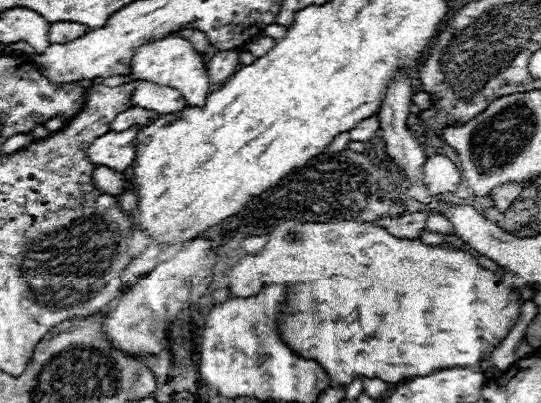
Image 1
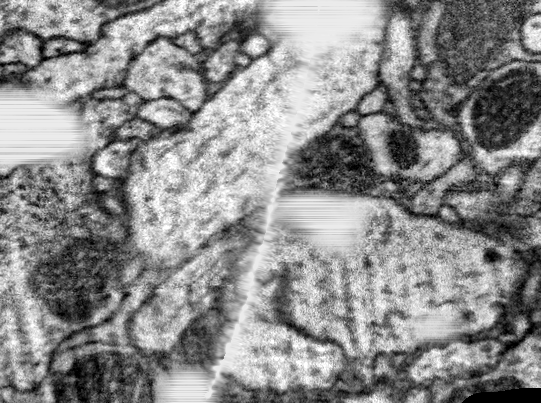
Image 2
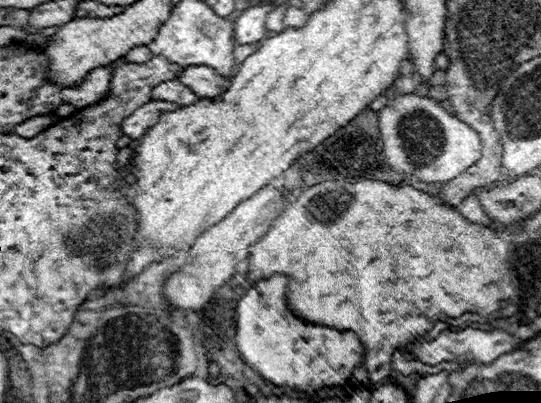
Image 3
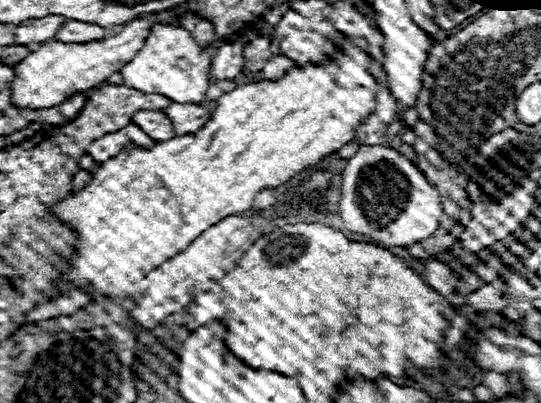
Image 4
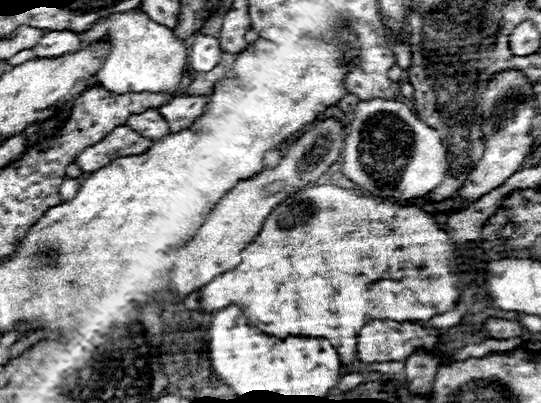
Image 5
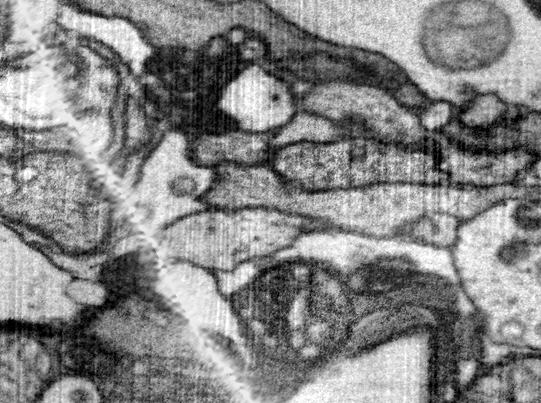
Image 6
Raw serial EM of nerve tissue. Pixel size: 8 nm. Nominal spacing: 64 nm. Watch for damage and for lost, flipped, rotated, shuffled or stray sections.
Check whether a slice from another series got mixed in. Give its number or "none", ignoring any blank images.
6

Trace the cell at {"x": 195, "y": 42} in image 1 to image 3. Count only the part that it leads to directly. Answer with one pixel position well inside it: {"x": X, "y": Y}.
{"x": 223, "y": 2}

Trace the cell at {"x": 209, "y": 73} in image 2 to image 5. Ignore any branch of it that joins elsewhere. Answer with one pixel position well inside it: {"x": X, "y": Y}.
{"x": 205, "y": 54}

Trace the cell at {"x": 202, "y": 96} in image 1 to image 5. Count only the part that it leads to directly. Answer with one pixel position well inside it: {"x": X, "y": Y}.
{"x": 145, "y": 57}

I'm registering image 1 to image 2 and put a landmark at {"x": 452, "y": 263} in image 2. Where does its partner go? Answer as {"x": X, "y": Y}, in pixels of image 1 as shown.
{"x": 439, "y": 293}

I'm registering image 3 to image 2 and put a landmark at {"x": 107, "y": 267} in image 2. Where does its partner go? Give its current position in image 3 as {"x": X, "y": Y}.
{"x": 130, "y": 229}

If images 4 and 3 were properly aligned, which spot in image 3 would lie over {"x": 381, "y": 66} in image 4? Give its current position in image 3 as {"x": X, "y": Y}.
{"x": 405, "y": 14}

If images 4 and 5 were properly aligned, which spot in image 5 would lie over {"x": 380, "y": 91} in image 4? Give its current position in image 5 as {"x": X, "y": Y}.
{"x": 370, "y": 42}

